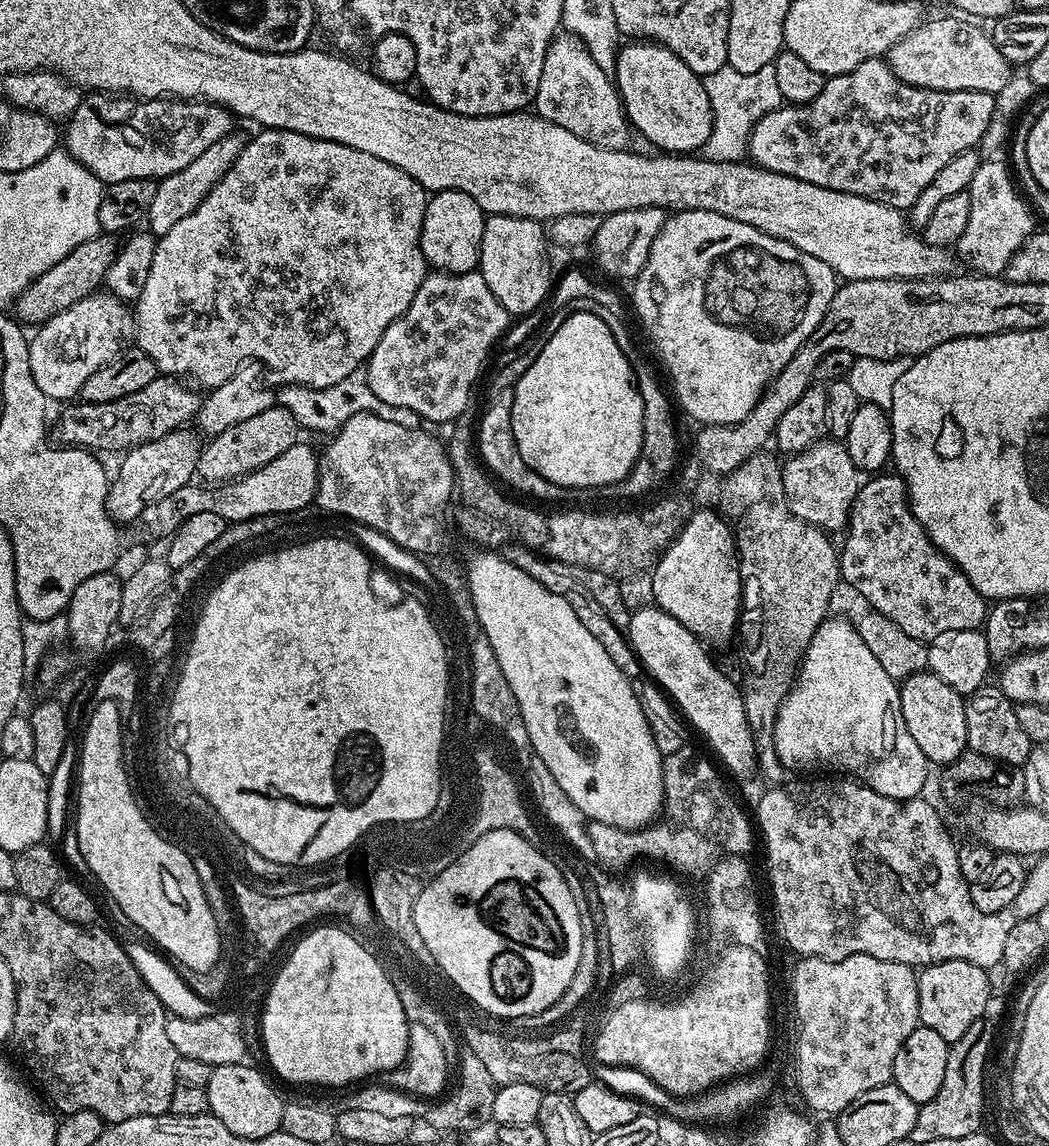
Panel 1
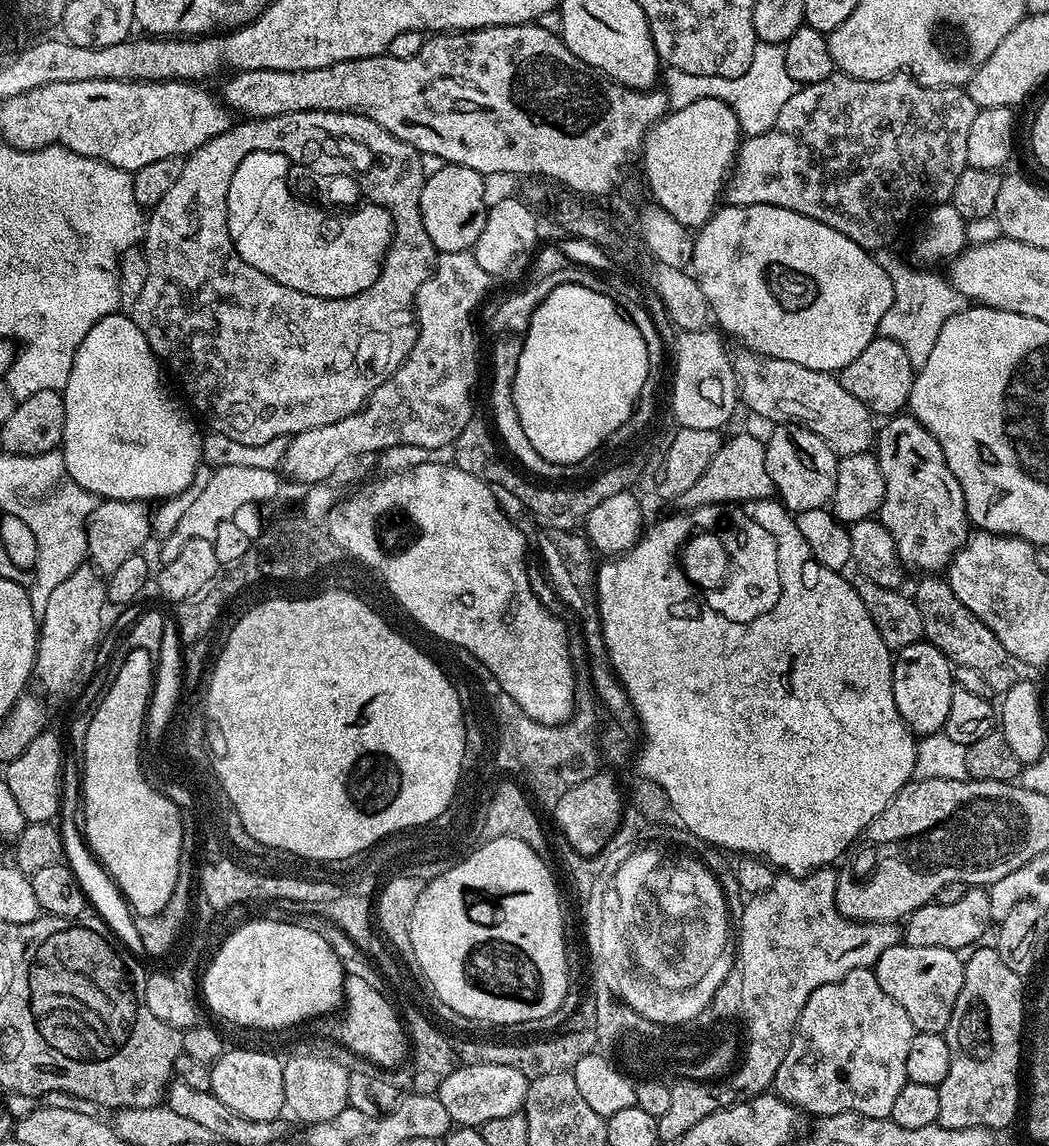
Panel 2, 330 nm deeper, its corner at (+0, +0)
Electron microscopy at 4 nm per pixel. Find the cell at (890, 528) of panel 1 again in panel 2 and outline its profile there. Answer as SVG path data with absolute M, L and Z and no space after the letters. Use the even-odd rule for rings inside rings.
M897 414L887 421L884 429L879 429L874 440L874 455L880 462L882 478L886 482L886 494L878 513L881 524L892 532L894 546L900 555L900 563L905 569L917 568L920 574L940 574L952 563L956 551L967 542L970 535L968 511L964 505L962 486L950 470L942 454L942 446L928 429L911 414Z

